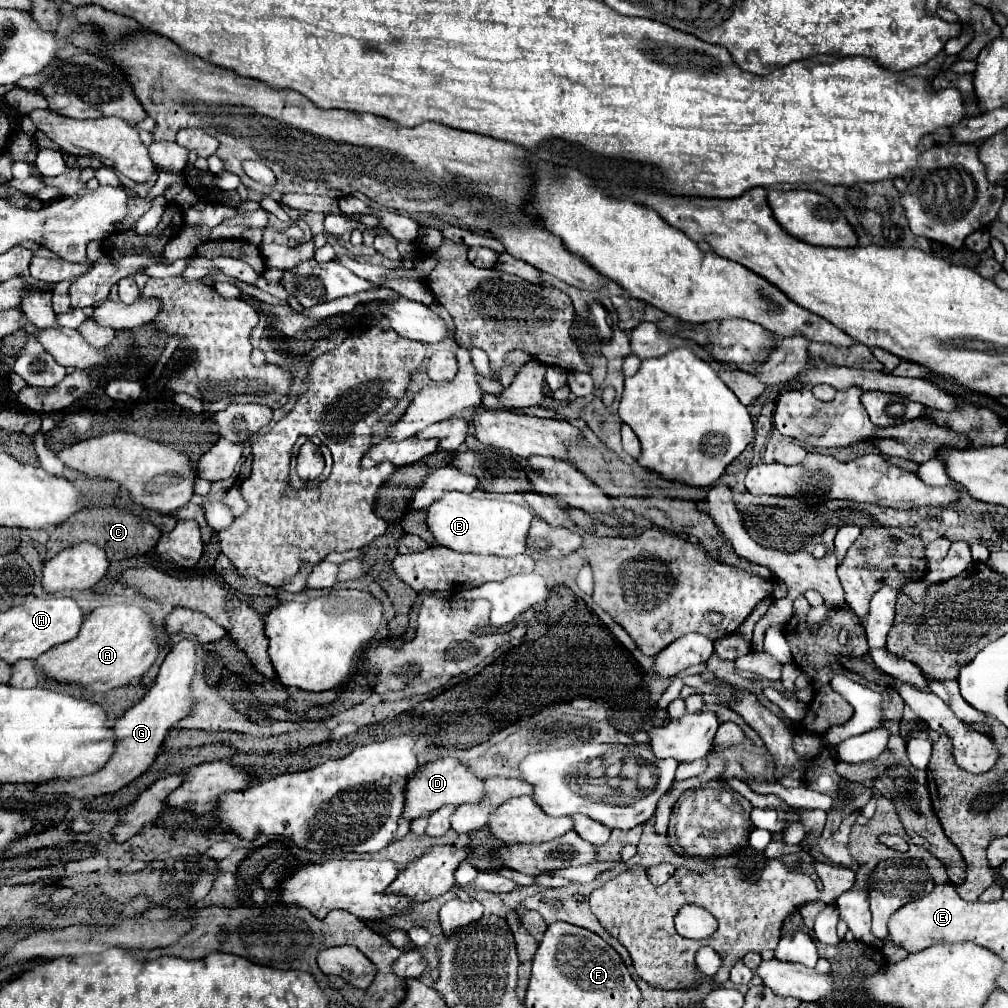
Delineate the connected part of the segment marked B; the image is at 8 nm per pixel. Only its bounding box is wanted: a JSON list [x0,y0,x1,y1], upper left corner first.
[427,492,533,556]

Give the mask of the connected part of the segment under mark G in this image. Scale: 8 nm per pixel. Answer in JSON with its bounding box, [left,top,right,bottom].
[41,638,197,800]

